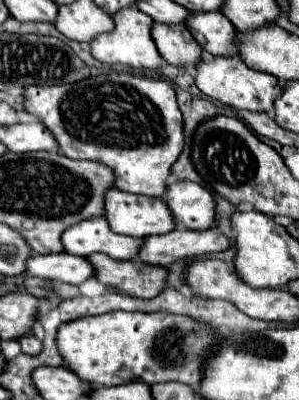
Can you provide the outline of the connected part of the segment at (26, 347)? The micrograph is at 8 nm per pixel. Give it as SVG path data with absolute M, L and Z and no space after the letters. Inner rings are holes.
M29 334L29 336L21 336L19 340L21 348L25 354L35 354L35 352L41 352L41 340L35 336L35 334Z

